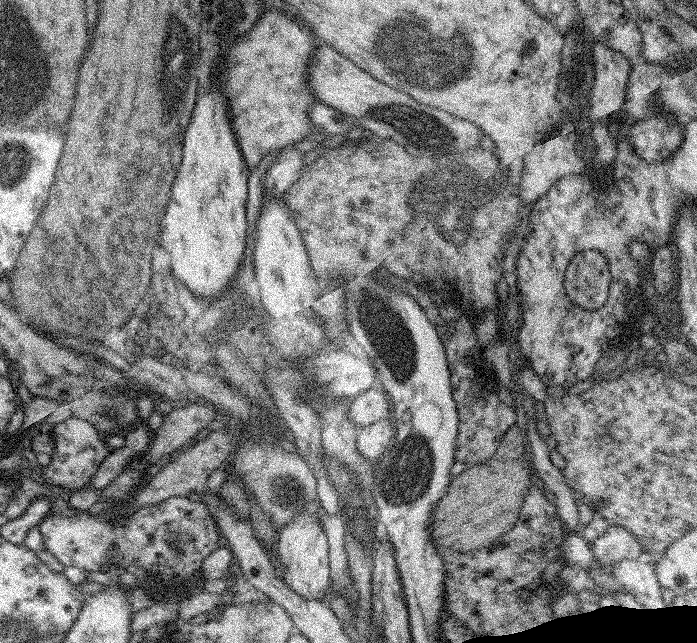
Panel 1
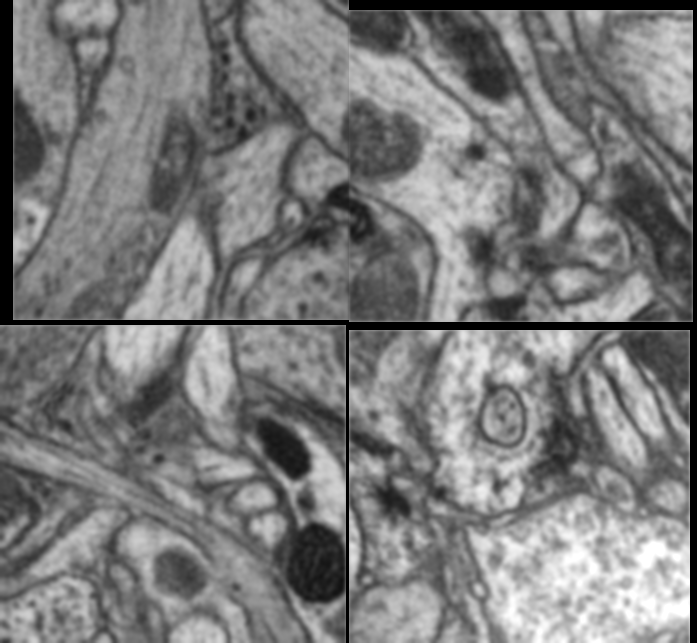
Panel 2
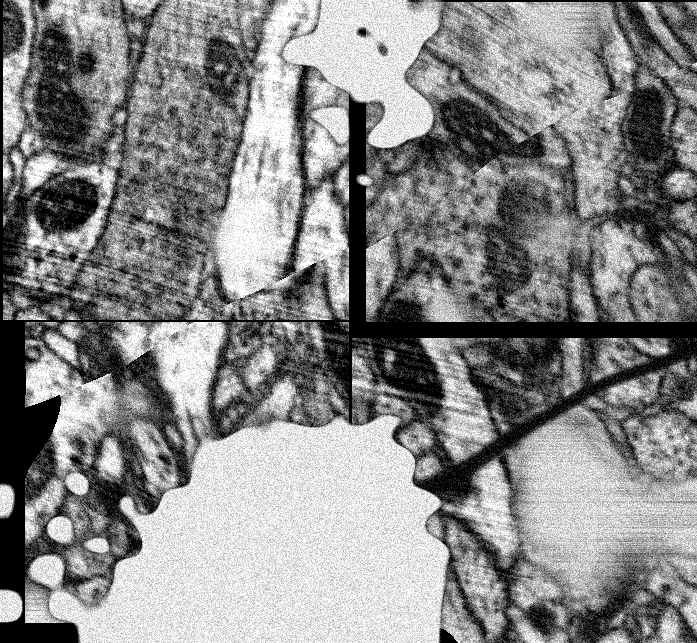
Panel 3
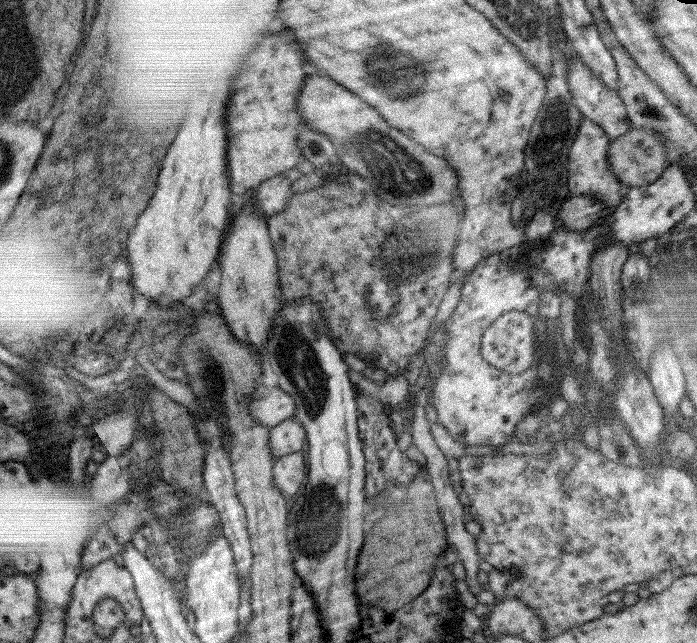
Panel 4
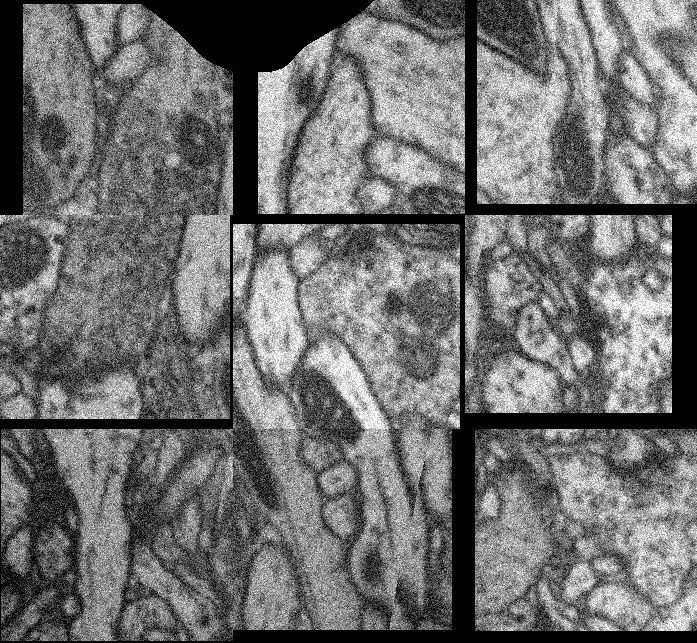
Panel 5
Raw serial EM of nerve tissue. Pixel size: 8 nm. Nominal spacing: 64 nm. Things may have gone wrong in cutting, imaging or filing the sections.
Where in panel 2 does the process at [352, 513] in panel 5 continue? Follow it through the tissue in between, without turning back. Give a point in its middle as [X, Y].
[267, 530]

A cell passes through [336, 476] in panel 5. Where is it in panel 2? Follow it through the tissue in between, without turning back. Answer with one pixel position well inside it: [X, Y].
[258, 497]

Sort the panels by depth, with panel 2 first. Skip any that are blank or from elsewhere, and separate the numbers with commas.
2, 1, 4, 3, 5

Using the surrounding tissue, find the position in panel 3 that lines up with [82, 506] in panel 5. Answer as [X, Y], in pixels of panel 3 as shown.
[171, 411]

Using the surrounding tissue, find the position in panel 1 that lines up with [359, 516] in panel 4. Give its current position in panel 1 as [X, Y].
[447, 467]

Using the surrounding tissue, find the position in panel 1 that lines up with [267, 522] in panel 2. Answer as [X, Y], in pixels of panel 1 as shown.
[373, 437]

